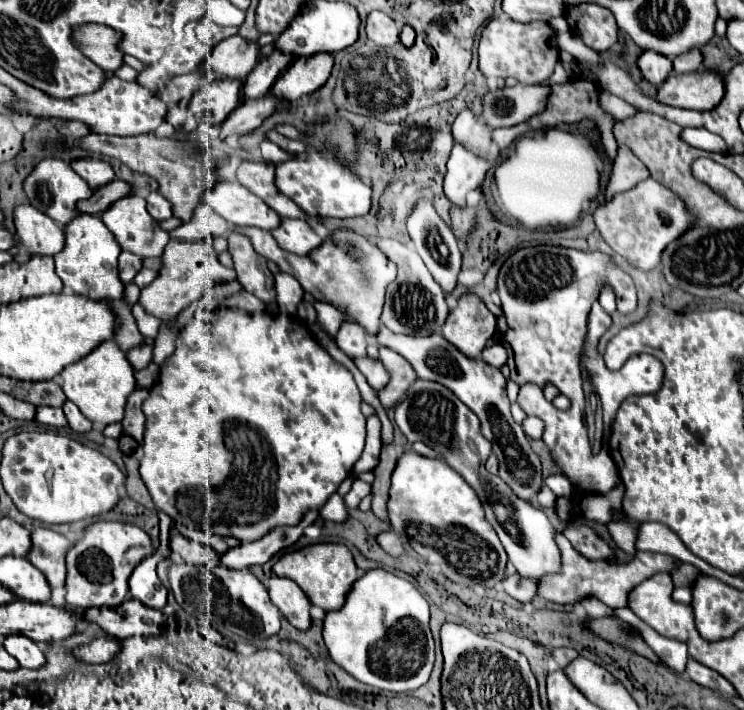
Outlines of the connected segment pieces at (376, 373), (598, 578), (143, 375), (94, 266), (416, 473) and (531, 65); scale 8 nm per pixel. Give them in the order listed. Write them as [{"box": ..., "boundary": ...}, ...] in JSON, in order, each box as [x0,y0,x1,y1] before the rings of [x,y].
[{"box":[353,357,389,389],"boundary":[[[359,357],[359,359],[353,359],[353,361],[355,361],[357,369],[365,375],[365,379],[369,381],[369,385],[373,389],[381,389],[381,387],[387,385],[389,375],[387,375],[385,367],[381,365],[381,361],[373,361],[369,357]]]},{"box":[539,533,679,619],"boundary":[[[561,533],[555,535],[555,541],[559,545],[559,551],[563,553],[563,565],[559,567],[559,573],[555,573],[555,577],[543,577],[543,585],[539,585],[539,595],[549,601],[555,601],[555,603],[571,603],[571,605],[581,603],[585,607],[585,611],[589,613],[589,617],[593,617],[593,619],[613,615],[615,607],[625,607],[629,591],[643,579],[647,579],[655,573],[661,573],[661,571],[671,573],[679,565],[679,561],[675,561],[667,555],[645,553],[645,551],[637,551],[635,559],[625,565],[615,565],[611,561],[589,561],[589,559],[581,557]]]},{"box":[135,363,160,389],"boundary":[[[150,363],[142,370],[135,372],[136,389],[150,389],[159,380],[160,366],[155,363]]]},{"box":[55,213,123,299],"boundary":[[[81,213],[75,221],[65,225],[65,245],[59,253],[55,253],[55,269],[61,277],[63,285],[73,293],[89,297],[89,299],[121,299],[123,285],[117,275],[117,257],[121,253],[119,243],[113,233],[105,227],[99,215]]]},{"box":[389,451,507,587],"boundary":[[[413,451],[399,457],[397,467],[391,477],[391,489],[389,489],[389,521],[391,525],[407,539],[407,543],[431,565],[437,565],[441,573],[461,585],[479,583],[483,587],[497,587],[505,575],[505,563],[507,553],[493,531],[493,527],[485,521],[483,505],[475,491],[465,483],[459,473],[455,473],[445,461],[441,459],[429,459],[421,457]]]},{"box":[479,19,559,83],"boundary":[[[491,19],[479,39],[479,69],[485,77],[515,77],[519,83],[545,83],[559,61],[555,31],[545,21],[517,23],[513,19]]]}]

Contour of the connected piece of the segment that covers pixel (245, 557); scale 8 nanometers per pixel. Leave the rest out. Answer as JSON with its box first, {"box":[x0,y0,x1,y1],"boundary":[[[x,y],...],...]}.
{"box":[221,511,319,571],"boundary":[[[309,511],[303,521],[297,525],[297,527],[279,527],[279,529],[273,529],[271,533],[267,533],[265,537],[257,539],[257,541],[251,541],[251,543],[241,543],[233,549],[227,549],[227,553],[221,555],[221,563],[227,567],[227,569],[235,569],[235,571],[241,571],[253,563],[267,563],[277,551],[281,551],[283,547],[289,547],[293,545],[301,535],[303,535],[303,529],[309,527],[311,523],[315,523],[319,517],[317,511]]]}

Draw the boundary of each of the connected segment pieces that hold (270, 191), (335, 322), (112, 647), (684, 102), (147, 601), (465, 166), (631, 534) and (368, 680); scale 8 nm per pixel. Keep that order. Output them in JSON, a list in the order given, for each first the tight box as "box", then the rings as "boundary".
[{"box":[237,159,307,219],"boundary":[[[247,159],[241,161],[237,169],[237,181],[243,183],[259,199],[263,199],[269,207],[273,207],[275,213],[279,213],[281,217],[295,217],[295,219],[307,217],[291,203],[291,199],[277,193],[275,183],[273,183],[271,163],[257,163],[257,161],[247,161]]]},{"box":[313,301,349,341],"boundary":[[[315,301],[313,303],[315,305],[315,311],[317,311],[317,325],[321,327],[321,329],[325,329],[325,333],[329,335],[329,339],[333,339],[335,341],[335,335],[337,335],[337,329],[339,329],[339,325],[341,325],[341,321],[343,319],[349,319],[343,311],[339,311],[339,309],[335,309],[333,305],[329,305],[329,303],[319,303],[319,301]]]},{"box":[75,637,119,663],"boundary":[[[99,637],[89,645],[77,647],[75,655],[87,663],[107,663],[119,651],[119,643],[111,637]]]},{"box":[655,73,723,109],"boundary":[[[687,73],[671,75],[657,87],[655,101],[681,109],[713,109],[723,99],[723,79],[719,73]]]},{"box":[129,537,169,609],"boundary":[[[161,537],[161,549],[157,555],[141,561],[131,577],[129,577],[129,591],[135,599],[143,601],[143,605],[151,605],[153,609],[161,609],[167,603],[167,589],[163,587],[163,583],[159,581],[157,573],[155,573],[155,565],[169,555],[169,547],[167,547],[167,537]]]},{"box":[445,143,493,205],"boundary":[[[455,143],[451,157],[447,161],[447,175],[445,175],[445,195],[449,197],[449,201],[455,205],[465,205],[465,195],[471,189],[477,189],[481,185],[487,169],[491,169],[491,167],[493,167],[493,159],[489,153],[487,153],[487,157],[475,157],[475,153],[467,151],[467,147]]]},{"box":[609,521,639,553],"boundary":[[[627,521],[609,523],[611,537],[627,553],[635,553],[635,525],[639,525],[639,523],[637,521],[631,521],[631,525],[627,525]]]},{"box":[323,567,435,693],"boundary":[[[381,567],[369,569],[363,577],[359,577],[347,593],[345,605],[339,611],[329,611],[325,615],[323,639],[331,659],[349,675],[365,685],[373,685],[377,689],[393,693],[415,691],[423,683],[427,683],[435,661],[435,645],[429,631],[429,603],[407,579],[401,579]]]}]

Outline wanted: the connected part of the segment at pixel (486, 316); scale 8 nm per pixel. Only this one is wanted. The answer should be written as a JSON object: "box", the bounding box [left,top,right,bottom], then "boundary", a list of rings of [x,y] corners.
{"box":[443,293,497,357],"boundary":[[[475,293],[461,295],[457,307],[449,313],[443,325],[443,337],[449,339],[467,357],[477,357],[487,341],[495,335],[497,317]]]}

